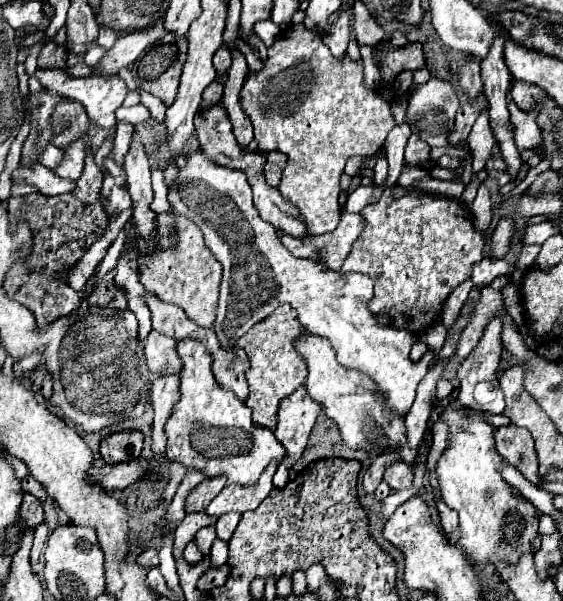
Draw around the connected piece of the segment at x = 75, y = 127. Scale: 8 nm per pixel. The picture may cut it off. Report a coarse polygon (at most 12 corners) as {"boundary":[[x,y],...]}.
{"boundary":[[68,97],[54,107],[52,125],[66,121],[52,143],[61,148],[82,137],[90,119],[78,101]]}

